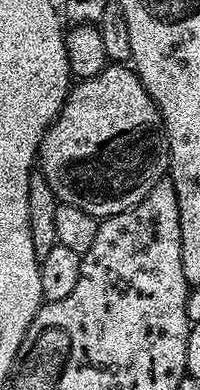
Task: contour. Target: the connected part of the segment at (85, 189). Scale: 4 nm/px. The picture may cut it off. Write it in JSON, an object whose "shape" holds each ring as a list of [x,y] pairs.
{"shape":[[[109,64],[98,76],[77,81],[69,89],[60,115],[40,142],[38,170],[55,192],[57,203],[82,208],[82,212],[90,212],[98,220],[134,208],[165,177],[167,169],[168,137],[164,134],[164,121],[142,80],[128,64]]]}

